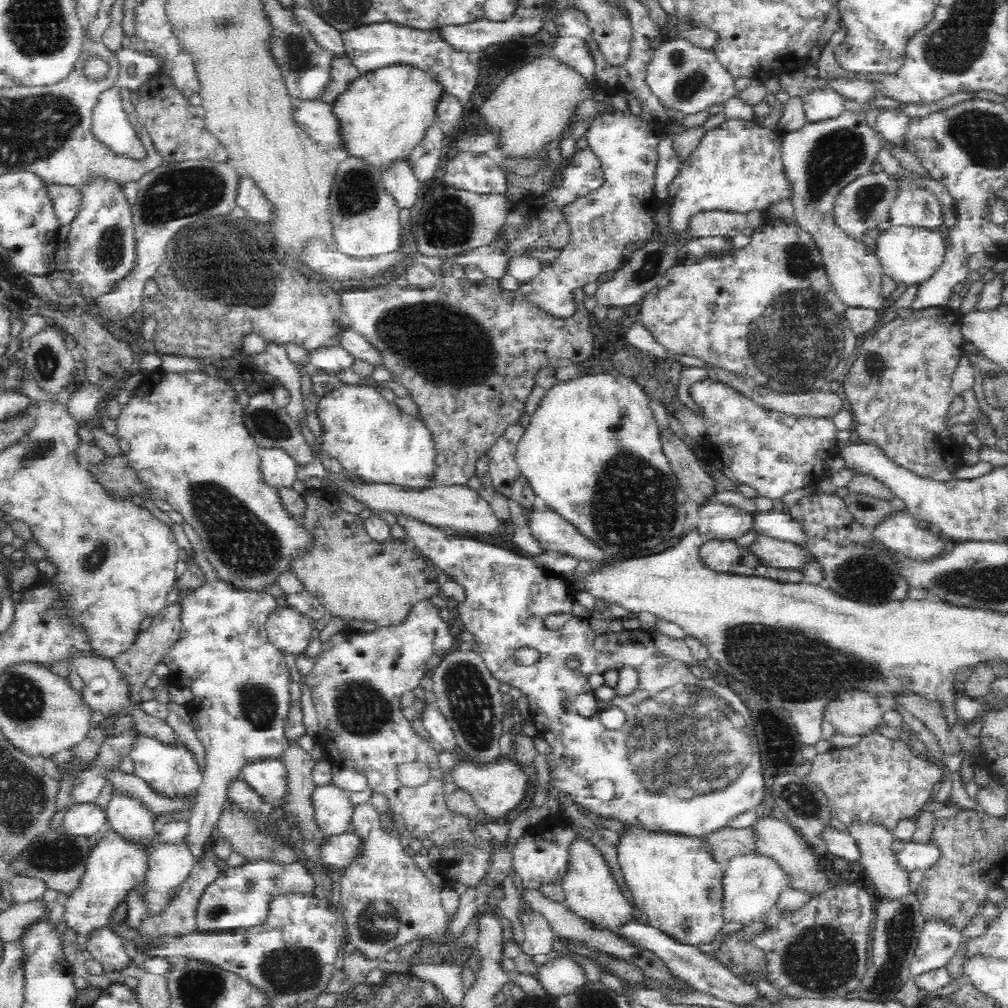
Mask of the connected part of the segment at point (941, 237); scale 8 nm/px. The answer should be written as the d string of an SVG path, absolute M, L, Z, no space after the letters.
M894 226L881 232L876 240L875 257L880 263L882 274L893 278L896 284L920 285L928 280L945 257L945 234L913 226Z

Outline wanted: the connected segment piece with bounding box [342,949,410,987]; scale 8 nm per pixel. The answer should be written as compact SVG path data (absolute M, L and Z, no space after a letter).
M351 949L343 961L343 972L348 976L348 980L352 987L361 982L365 982L367 974L373 968L380 968L382 971L394 972L405 971L409 972L410 967L407 962L394 962L390 963L383 959L368 959L360 952L351 953Z

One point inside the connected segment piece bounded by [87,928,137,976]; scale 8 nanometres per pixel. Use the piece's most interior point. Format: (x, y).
(106, 946)

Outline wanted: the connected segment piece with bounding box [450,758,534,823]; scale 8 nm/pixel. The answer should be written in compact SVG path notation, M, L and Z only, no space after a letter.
M501 758L496 764L474 768L471 764L465 762L456 765L450 777L454 778L458 788L464 788L472 798L476 809L488 818L492 818L493 822L500 823L506 820L516 808L520 808L524 802L528 790L528 796L532 792L532 783L530 784L530 776L526 776L522 766L508 758Z

